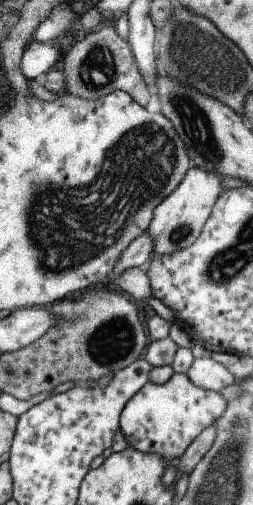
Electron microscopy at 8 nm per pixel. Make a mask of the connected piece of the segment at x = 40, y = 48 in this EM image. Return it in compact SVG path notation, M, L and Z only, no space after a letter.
M34 39L25 46L19 69L27 80L39 81L47 71L59 67L61 56L53 42L36 42Z

